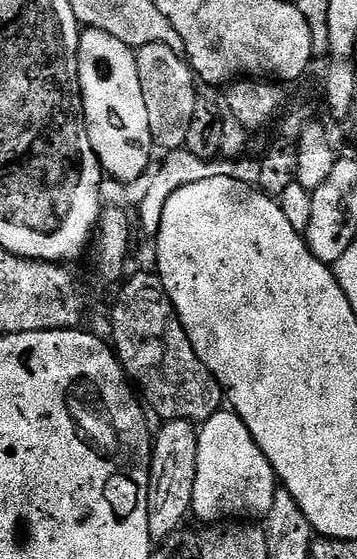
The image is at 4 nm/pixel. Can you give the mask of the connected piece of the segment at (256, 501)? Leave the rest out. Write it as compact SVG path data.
M229 410L212 414L204 422L206 424L200 429L199 436L192 515L206 525L234 520L249 522L268 517L279 497L279 481L275 469L244 422Z

